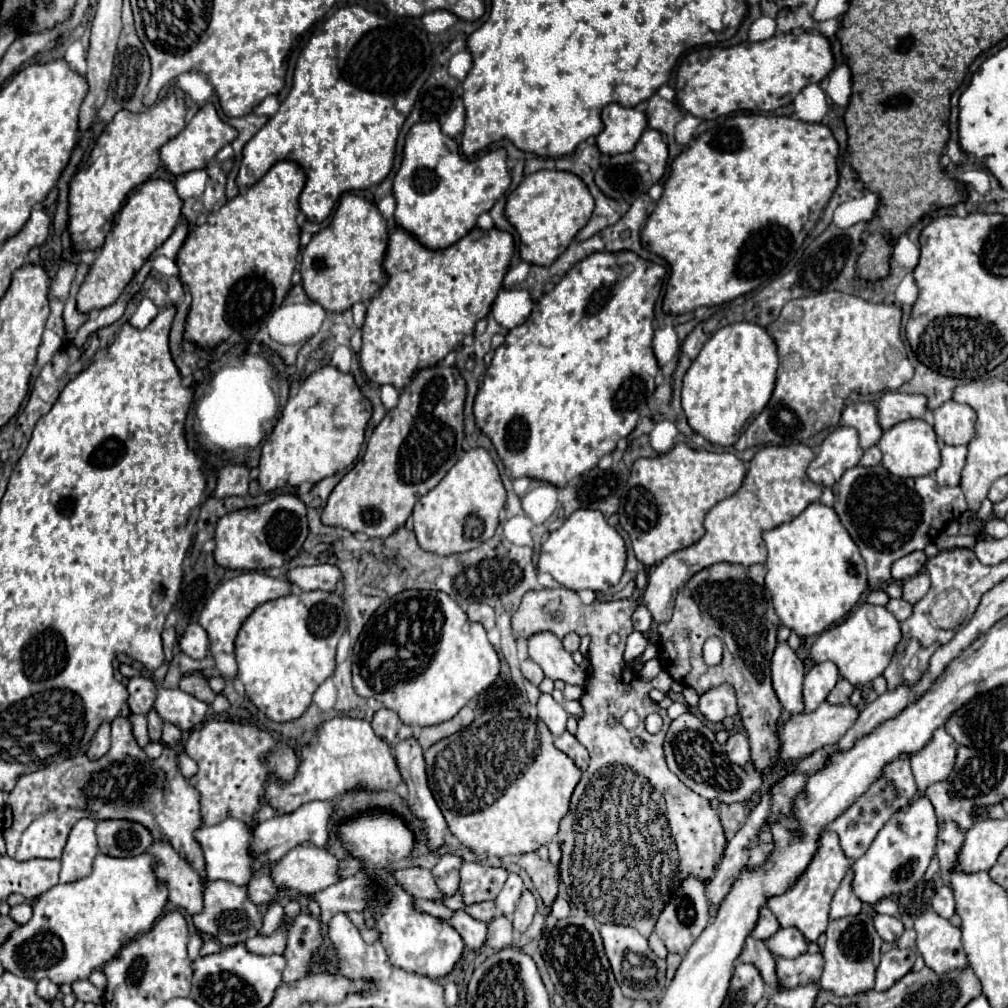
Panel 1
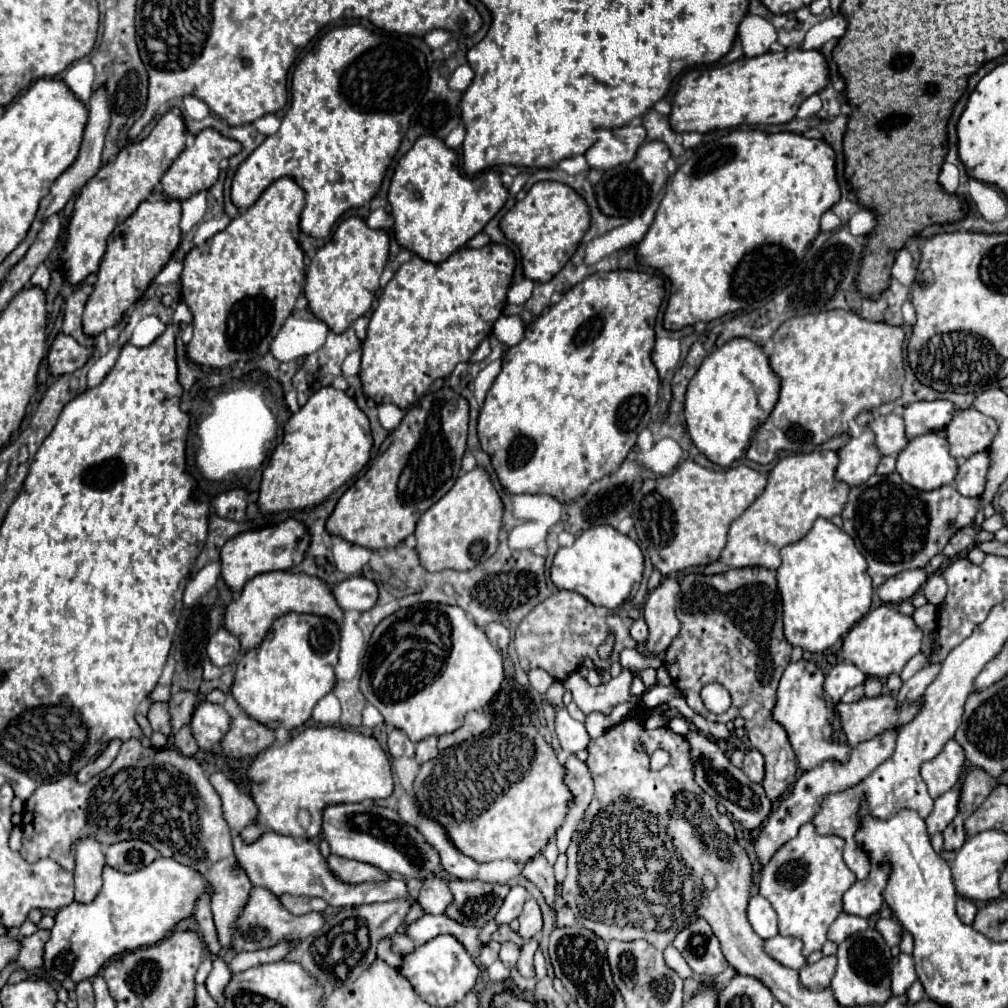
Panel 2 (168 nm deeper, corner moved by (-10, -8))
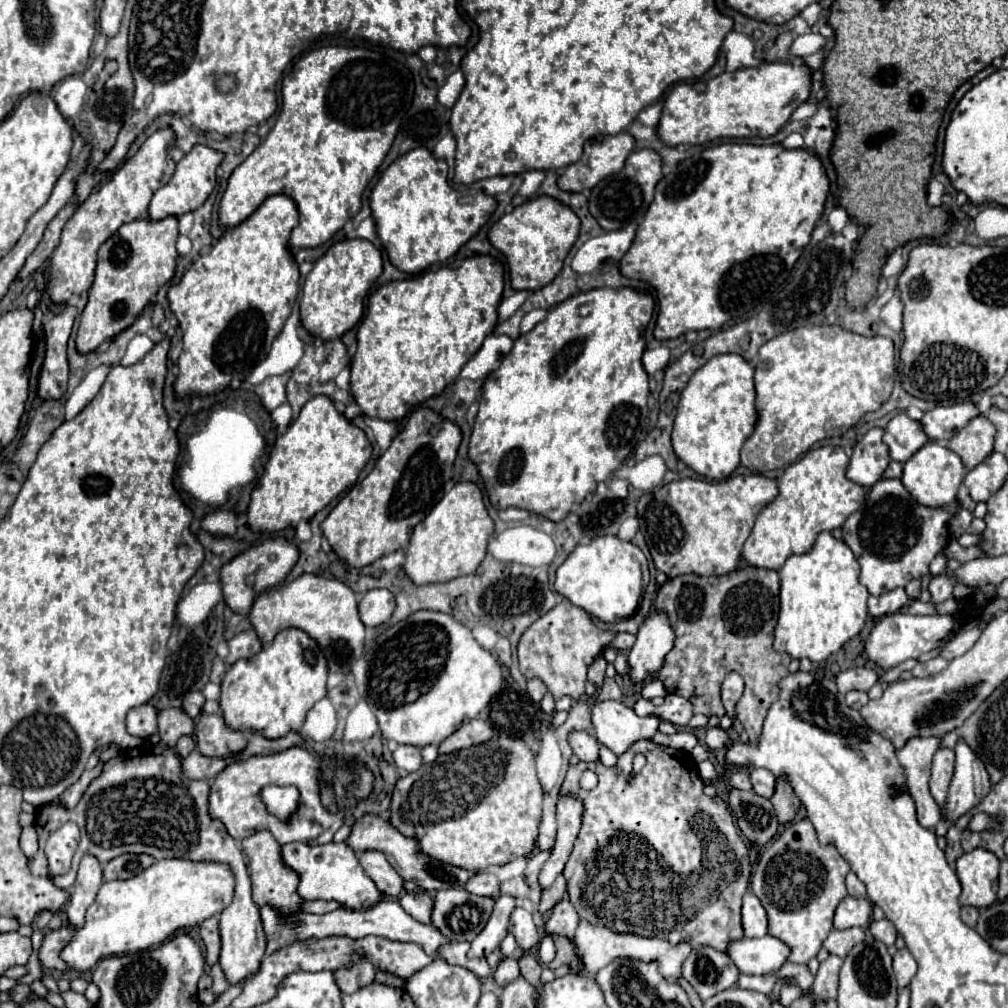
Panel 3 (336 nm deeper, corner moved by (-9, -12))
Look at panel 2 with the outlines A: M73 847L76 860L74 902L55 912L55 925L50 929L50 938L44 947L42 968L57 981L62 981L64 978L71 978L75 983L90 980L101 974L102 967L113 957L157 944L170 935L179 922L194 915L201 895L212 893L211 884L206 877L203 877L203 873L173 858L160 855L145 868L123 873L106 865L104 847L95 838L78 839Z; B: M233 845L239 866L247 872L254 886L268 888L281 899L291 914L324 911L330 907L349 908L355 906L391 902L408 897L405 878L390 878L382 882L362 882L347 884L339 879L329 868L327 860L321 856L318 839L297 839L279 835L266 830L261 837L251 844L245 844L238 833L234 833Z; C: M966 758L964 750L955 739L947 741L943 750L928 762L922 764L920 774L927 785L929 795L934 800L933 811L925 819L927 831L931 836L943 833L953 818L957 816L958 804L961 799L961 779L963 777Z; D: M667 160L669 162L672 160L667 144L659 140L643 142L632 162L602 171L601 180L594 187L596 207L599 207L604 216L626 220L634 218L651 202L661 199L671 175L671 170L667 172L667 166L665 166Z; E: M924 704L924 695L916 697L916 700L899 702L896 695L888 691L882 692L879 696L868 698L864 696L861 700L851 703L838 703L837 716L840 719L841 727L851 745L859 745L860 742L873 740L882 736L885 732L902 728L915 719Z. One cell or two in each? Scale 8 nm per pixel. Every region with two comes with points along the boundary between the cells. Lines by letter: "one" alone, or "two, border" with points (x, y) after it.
A: two, border (106, 865), (101, 871), (101, 886), (96, 896), (89, 903), (74, 901)
B: two, border (279, 896), (283, 893), (317, 896), (329, 907)
C: two, border (960, 782), (953, 785), (934, 801)
D: one
E: one

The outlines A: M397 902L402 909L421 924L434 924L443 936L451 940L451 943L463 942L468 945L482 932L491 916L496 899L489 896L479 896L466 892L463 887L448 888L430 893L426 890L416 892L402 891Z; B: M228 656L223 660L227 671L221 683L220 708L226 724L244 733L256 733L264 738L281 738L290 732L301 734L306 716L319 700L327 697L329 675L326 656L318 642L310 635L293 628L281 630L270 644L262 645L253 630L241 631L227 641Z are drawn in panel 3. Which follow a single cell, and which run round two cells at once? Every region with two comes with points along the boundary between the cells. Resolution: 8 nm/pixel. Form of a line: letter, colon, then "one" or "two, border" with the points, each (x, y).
A: two, border (434, 894), (432, 896), (433, 909), (430, 912), (431, 922)
B: two, border (263, 645), (256, 654), (240, 658), (227, 667)

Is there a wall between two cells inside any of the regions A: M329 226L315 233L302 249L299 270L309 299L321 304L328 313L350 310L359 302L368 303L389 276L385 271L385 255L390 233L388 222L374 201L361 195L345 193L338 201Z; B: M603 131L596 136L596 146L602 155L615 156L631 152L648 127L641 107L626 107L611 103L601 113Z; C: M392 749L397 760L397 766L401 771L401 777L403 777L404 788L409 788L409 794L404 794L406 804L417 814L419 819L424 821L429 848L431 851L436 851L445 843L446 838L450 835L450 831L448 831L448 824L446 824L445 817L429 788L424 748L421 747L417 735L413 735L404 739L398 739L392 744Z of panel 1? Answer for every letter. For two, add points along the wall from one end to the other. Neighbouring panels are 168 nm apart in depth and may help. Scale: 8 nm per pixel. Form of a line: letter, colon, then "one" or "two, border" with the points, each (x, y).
A: one
B: one
C: one

